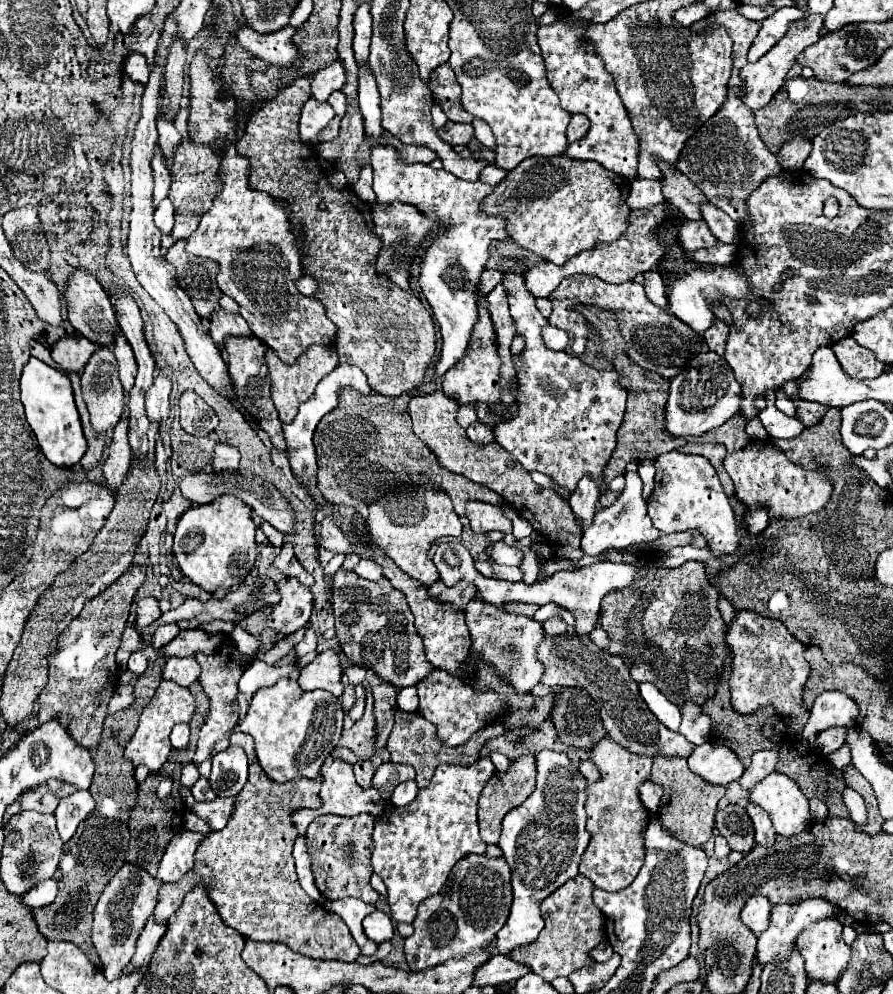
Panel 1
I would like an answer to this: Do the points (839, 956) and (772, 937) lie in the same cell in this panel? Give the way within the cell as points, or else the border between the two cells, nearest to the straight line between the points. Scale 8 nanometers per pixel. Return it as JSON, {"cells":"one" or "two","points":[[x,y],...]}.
{"cells":"two","points":[[795,946],[799,934],[801,934],[801,932],[808,925],[812,925],[812,923],[824,920],[828,917],[835,917]]}

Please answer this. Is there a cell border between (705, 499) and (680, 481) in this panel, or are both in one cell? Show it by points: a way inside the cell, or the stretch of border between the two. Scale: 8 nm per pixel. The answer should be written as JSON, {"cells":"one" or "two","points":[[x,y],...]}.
{"cells":"one","points":[[693,492]]}

